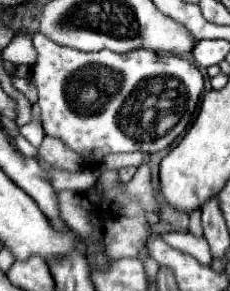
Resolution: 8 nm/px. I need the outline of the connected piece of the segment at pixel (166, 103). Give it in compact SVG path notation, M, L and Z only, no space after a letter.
M35 34L33 44L39 52L39 60L33 64L31 74L39 90L39 108L43 130L49 136L61 138L71 150L83 156L85 168L95 170L105 154L111 152L161 152L183 134L193 118L199 96L203 92L201 72L187 60L175 54L157 54L151 50L131 50L115 54L111 50L81 52L55 44L43 34Z

